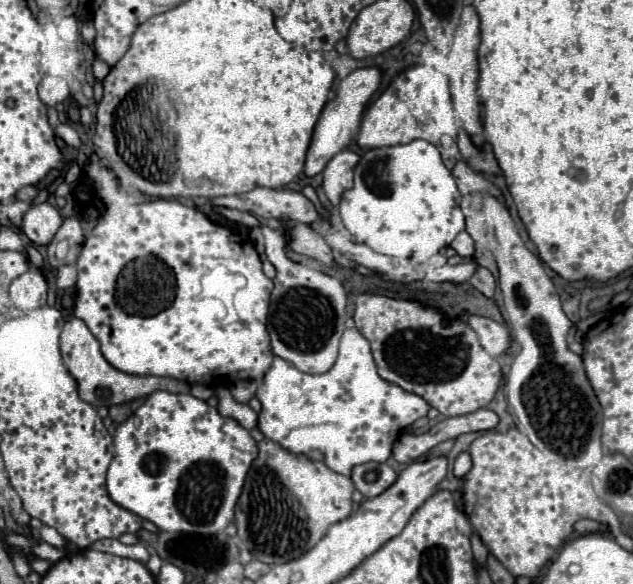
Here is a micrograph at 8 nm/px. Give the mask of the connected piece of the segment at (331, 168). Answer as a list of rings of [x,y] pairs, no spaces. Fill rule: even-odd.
[[[345,149],[337,153],[323,169],[323,191],[333,205],[339,205],[343,191],[353,187],[353,169],[357,161],[359,155],[355,151]]]

